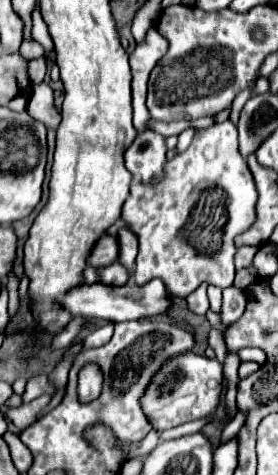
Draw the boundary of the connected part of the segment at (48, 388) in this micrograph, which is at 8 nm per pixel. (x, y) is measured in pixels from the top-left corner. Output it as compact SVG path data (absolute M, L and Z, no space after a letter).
M35 375L29 379L27 383L27 389L23 393L23 401L31 401L31 399L37 399L39 395L53 395L55 393L55 385L51 385L51 379L49 375Z

